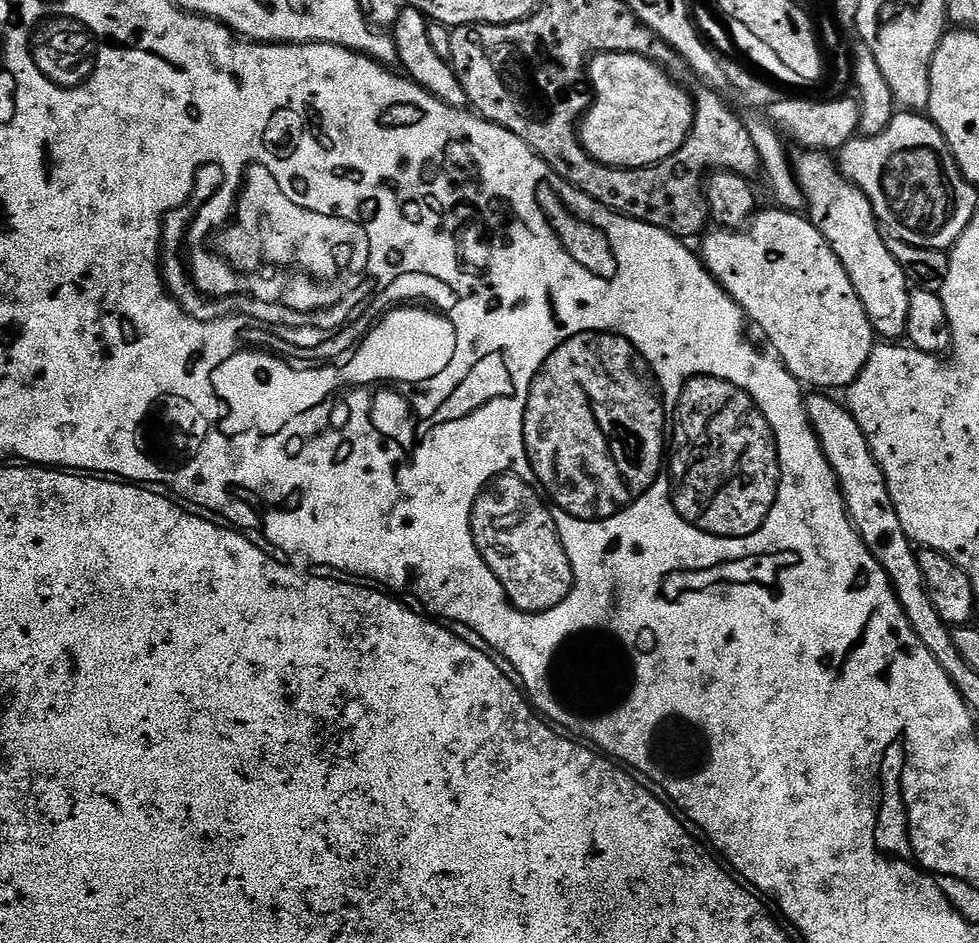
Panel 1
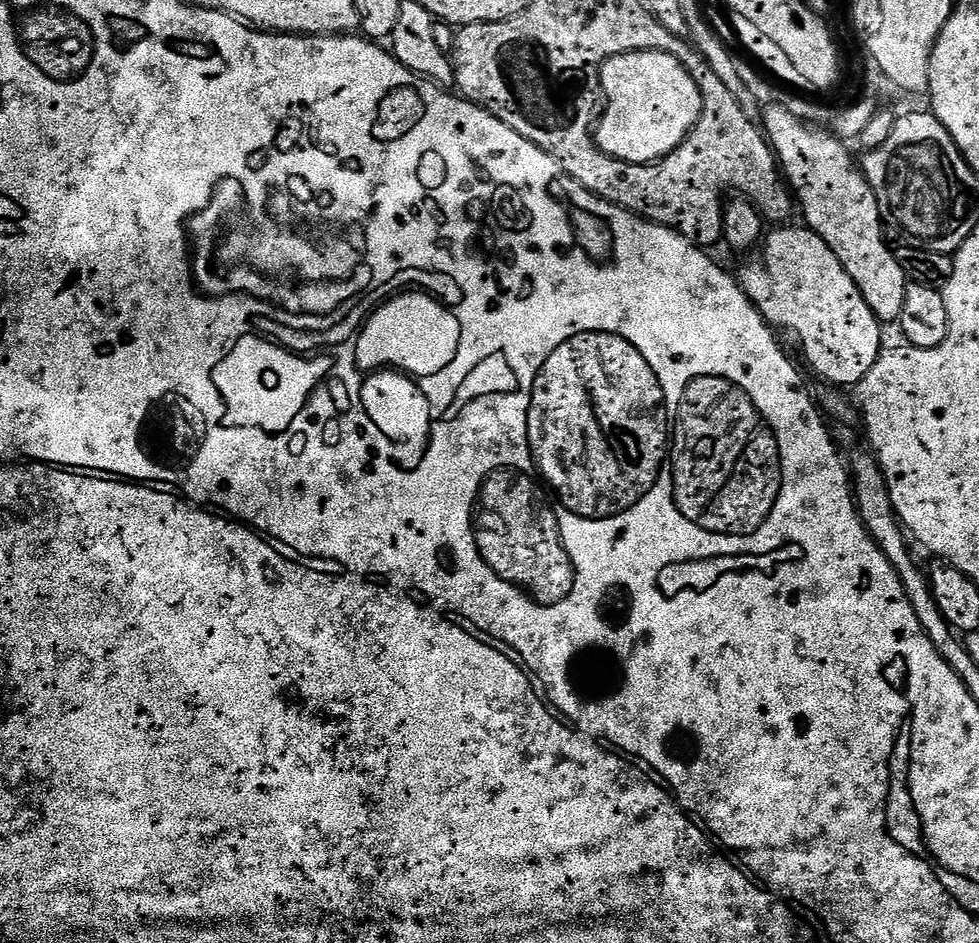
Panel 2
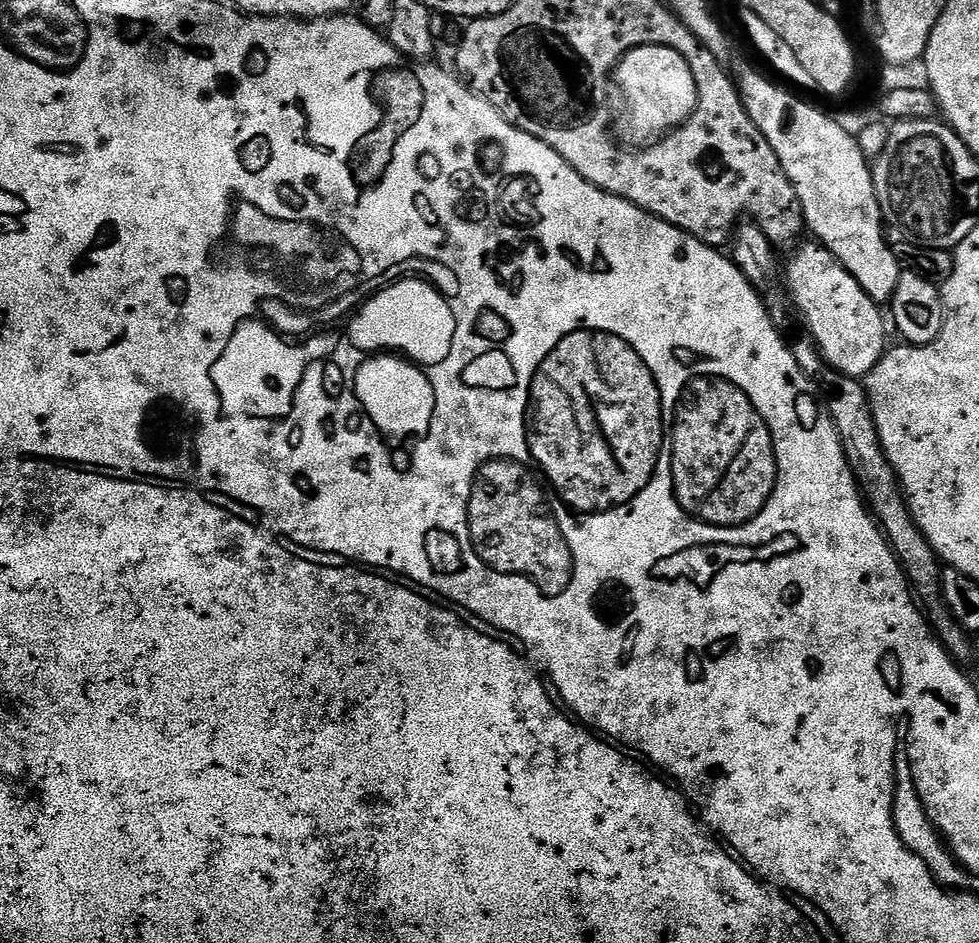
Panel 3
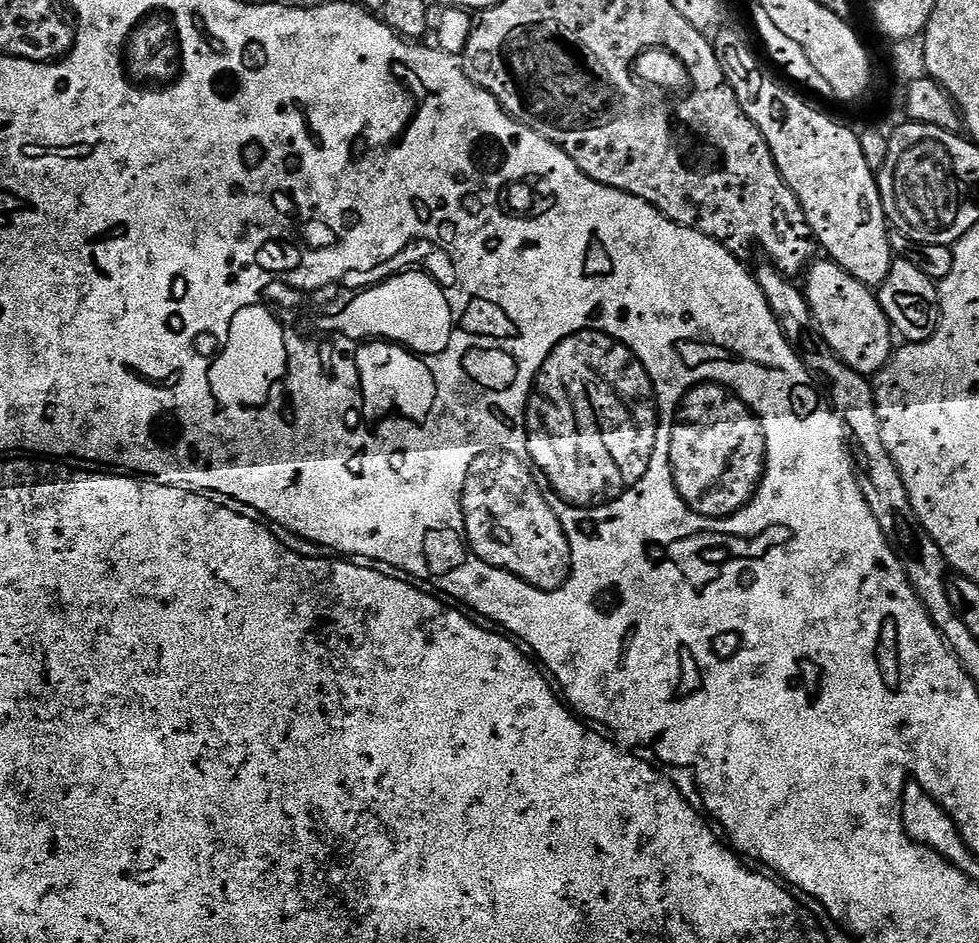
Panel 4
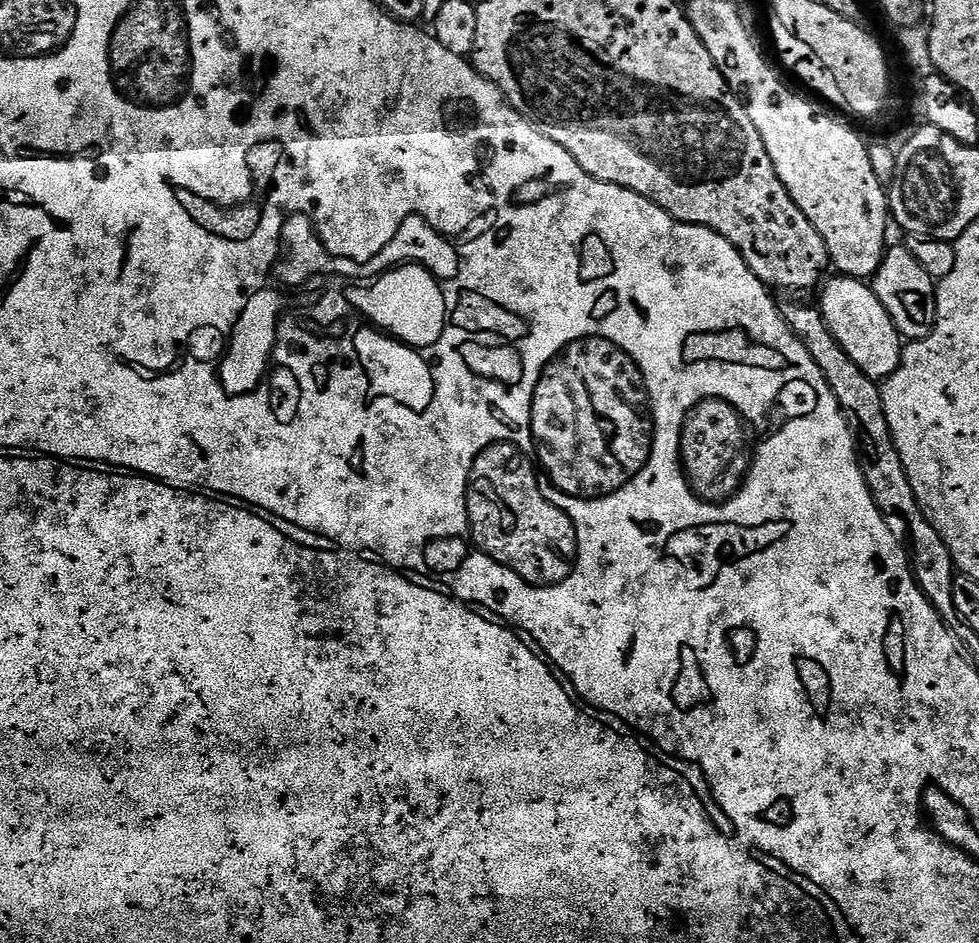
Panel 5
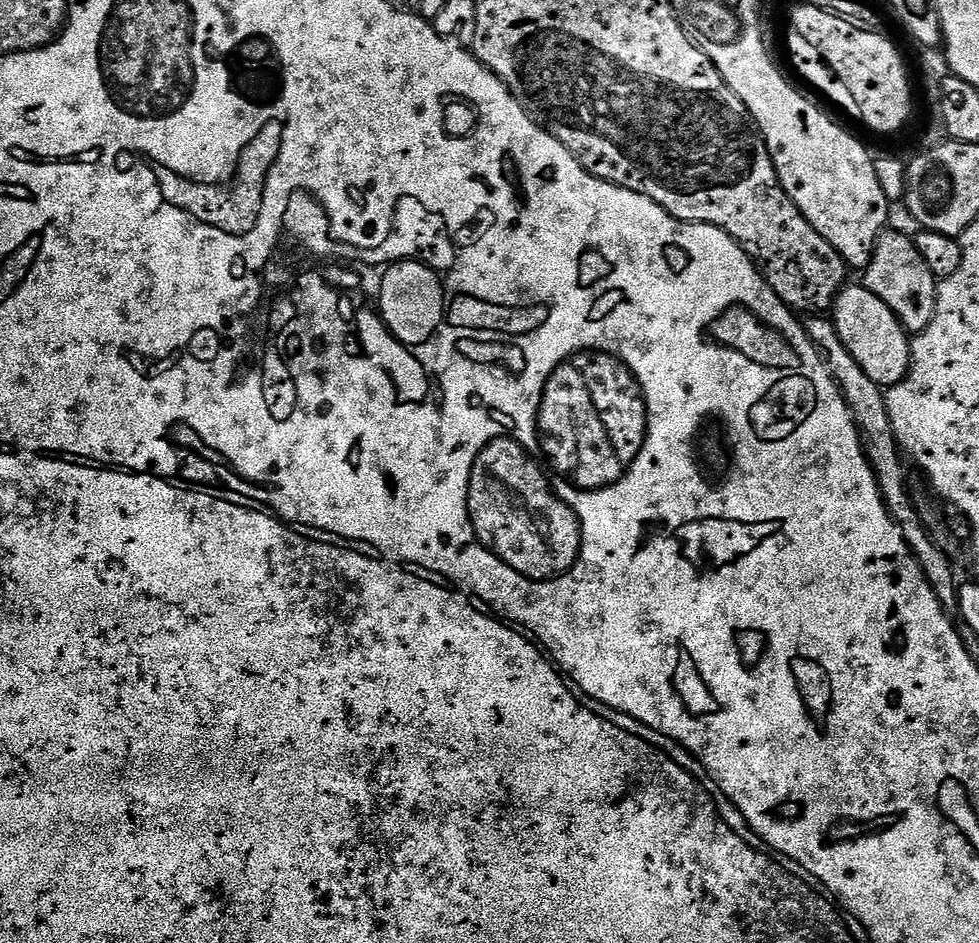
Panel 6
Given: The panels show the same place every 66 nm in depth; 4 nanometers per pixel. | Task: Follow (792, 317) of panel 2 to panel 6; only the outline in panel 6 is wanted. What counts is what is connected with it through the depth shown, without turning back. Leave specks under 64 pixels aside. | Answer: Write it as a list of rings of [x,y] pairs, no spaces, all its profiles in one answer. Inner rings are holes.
[[[845,286],[836,297],[835,312],[834,323],[846,350],[854,354],[854,362],[858,362],[876,384],[887,390],[906,378],[908,367],[912,365],[910,336],[882,298],[863,286]]]

